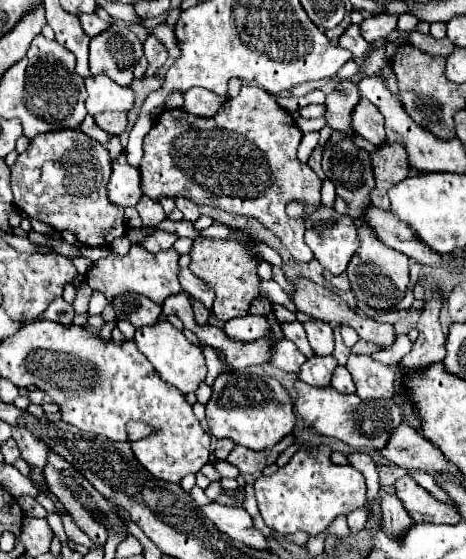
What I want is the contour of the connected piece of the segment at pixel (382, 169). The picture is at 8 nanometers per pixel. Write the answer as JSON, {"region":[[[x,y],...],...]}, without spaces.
{"region":[[[385,142],[379,146],[377,152],[371,154],[371,164],[375,170],[375,190],[371,192],[373,206],[379,206],[379,210],[389,210],[389,198],[387,190],[409,176],[409,160],[407,152],[401,144],[389,144]]]}

